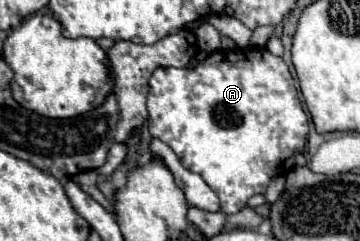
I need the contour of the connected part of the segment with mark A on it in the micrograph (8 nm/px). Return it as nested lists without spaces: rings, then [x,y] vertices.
[[[246,48],[246,50],[230,50],[230,52],[224,52],[224,50],[218,50],[214,54],[210,54],[204,62],[200,62],[196,68],[158,68],[154,70],[152,78],[150,78],[150,92],[148,92],[148,128],[150,128],[150,134],[154,138],[160,138],[164,144],[168,144],[176,156],[180,158],[180,162],[192,170],[192,172],[198,172],[206,184],[216,192],[216,196],[220,198],[220,210],[224,214],[234,214],[238,210],[242,210],[248,202],[250,196],[254,194],[264,194],[266,188],[268,188],[268,182],[272,176],[276,174],[286,174],[294,168],[294,156],[298,152],[304,150],[304,144],[306,144],[306,136],[308,136],[308,116],[306,112],[302,110],[302,104],[298,100],[298,92],[296,92],[296,86],[294,86],[294,80],[292,80],[292,74],[286,66],[286,62],[274,54],[270,54],[266,48]]]

